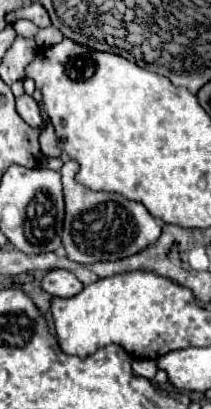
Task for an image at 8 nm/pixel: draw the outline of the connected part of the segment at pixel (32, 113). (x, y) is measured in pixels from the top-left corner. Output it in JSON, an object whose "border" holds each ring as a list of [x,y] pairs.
{"border":[[[22,95],[16,99],[16,111],[18,115],[32,127],[32,129],[40,129],[44,119],[40,115],[40,105],[30,97],[30,95]]]}

